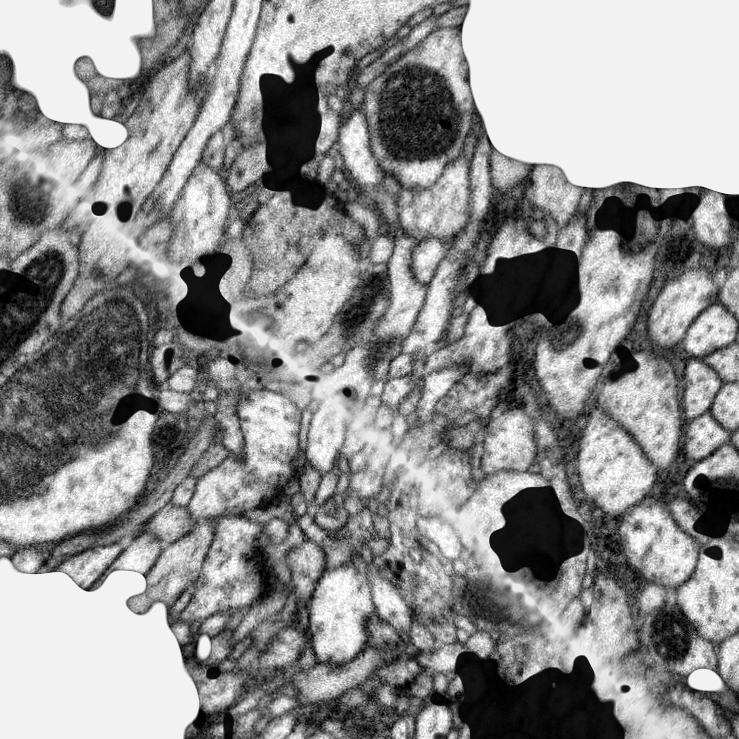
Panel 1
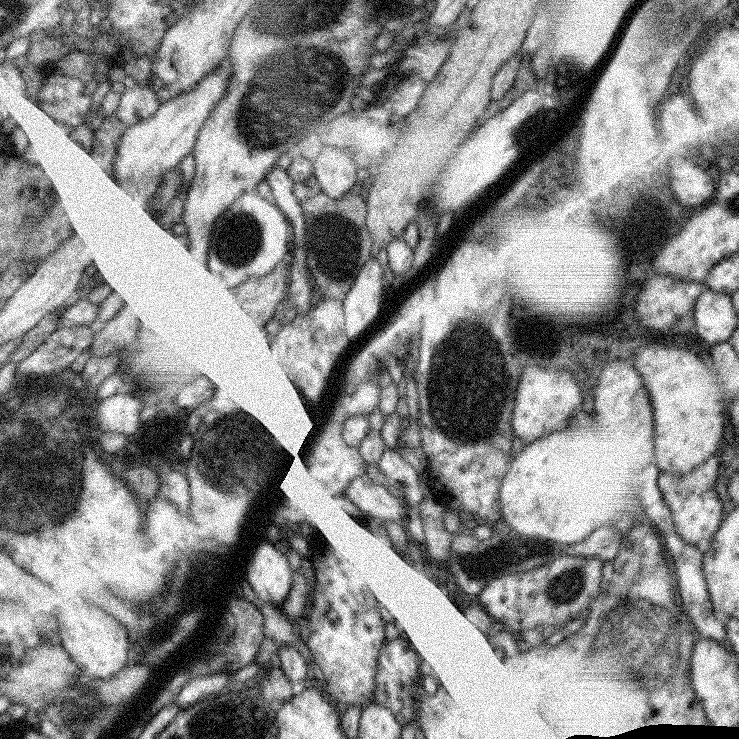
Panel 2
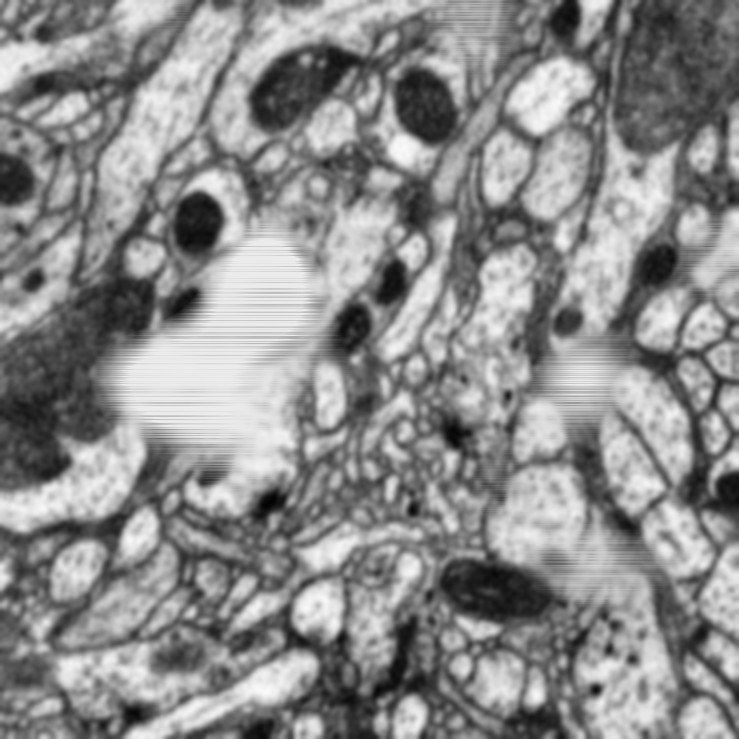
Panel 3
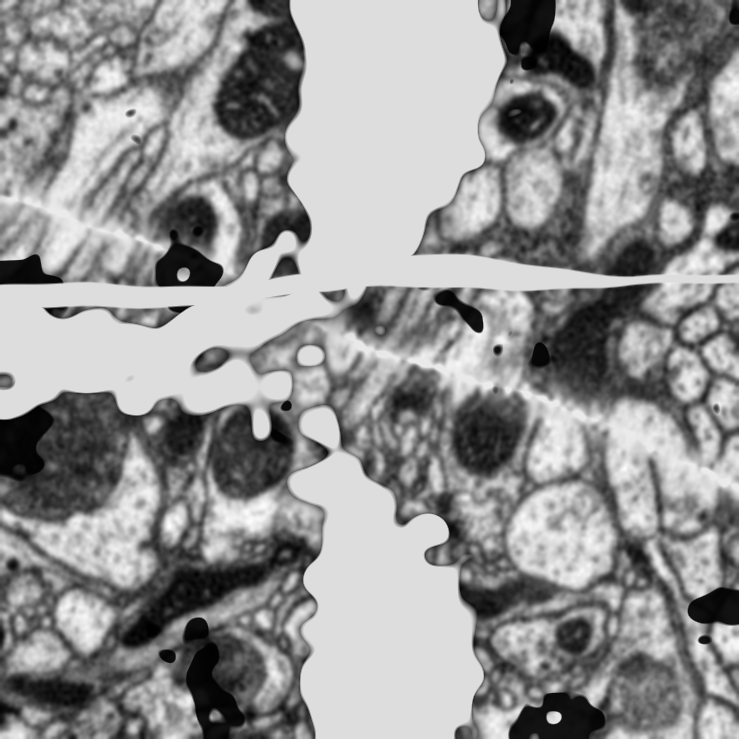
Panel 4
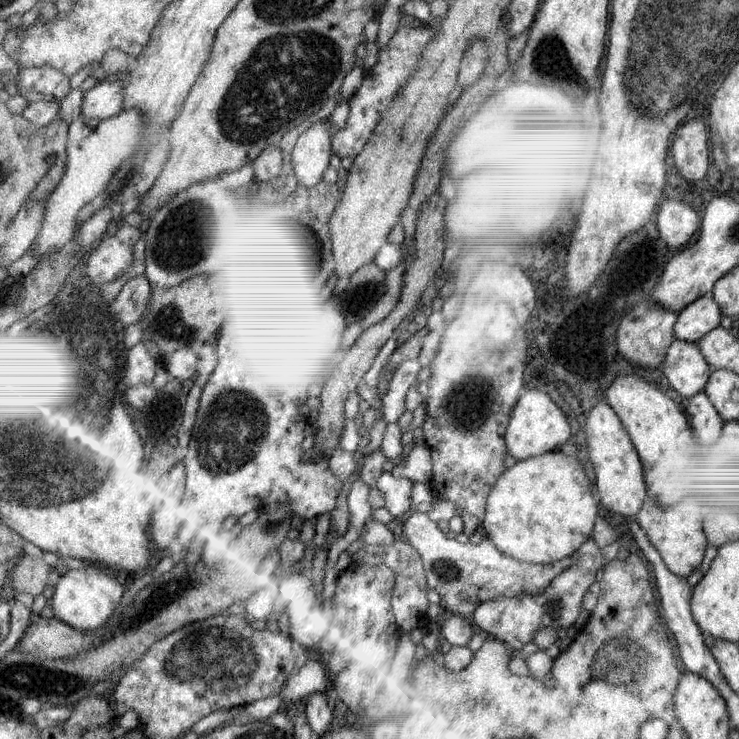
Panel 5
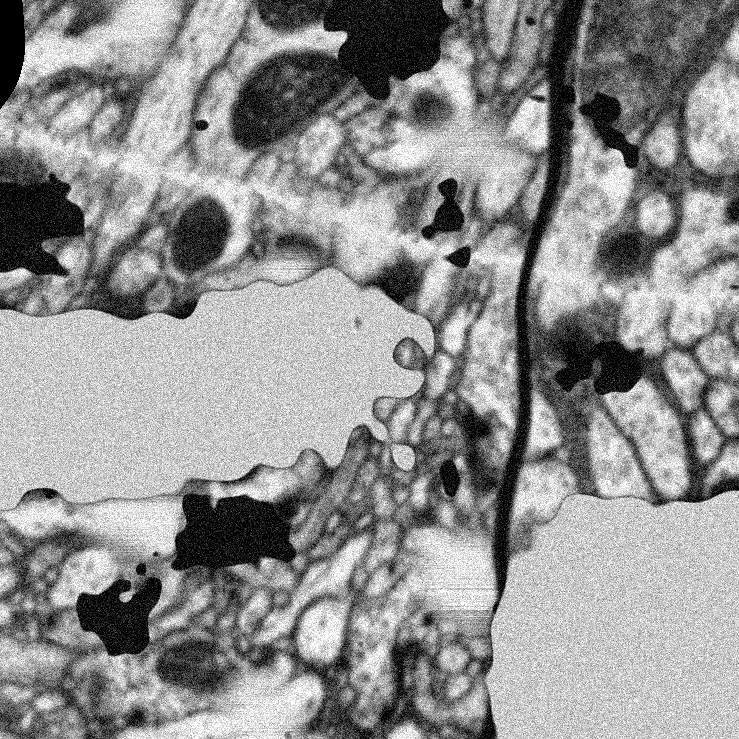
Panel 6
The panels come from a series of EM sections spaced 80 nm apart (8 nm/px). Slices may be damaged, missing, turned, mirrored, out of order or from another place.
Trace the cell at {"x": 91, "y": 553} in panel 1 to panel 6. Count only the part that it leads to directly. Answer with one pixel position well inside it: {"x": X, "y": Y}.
{"x": 84, "y": 577}

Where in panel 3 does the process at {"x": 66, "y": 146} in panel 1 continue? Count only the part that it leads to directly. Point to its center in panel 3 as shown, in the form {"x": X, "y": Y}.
{"x": 62, "y": 192}

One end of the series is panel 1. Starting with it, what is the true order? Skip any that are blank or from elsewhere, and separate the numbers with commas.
1, 3, 6, 5, 4, 2

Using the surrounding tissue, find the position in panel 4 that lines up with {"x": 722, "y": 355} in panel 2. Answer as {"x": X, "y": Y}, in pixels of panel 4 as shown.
{"x": 696, "y": 414}

